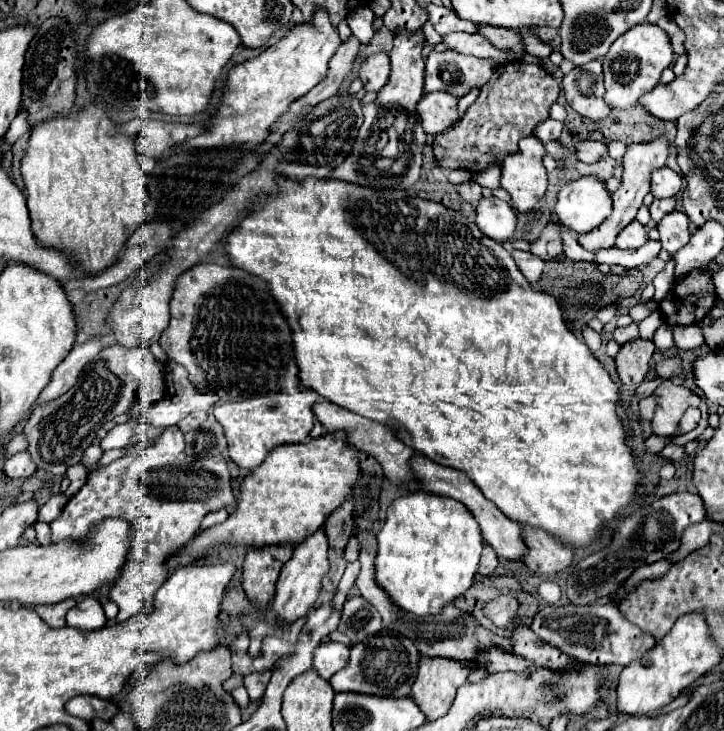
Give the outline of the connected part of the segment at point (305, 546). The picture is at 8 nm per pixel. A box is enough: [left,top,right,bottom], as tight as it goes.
[273,527,329,623]

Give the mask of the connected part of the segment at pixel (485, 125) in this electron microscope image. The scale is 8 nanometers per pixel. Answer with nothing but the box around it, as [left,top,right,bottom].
[431,61,559,173]

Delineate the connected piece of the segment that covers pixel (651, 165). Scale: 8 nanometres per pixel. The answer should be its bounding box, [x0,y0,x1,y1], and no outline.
[579,135,671,251]

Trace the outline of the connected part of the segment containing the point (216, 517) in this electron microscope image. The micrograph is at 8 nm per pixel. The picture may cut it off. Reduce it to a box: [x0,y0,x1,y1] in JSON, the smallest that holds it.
[201,509,229,529]

